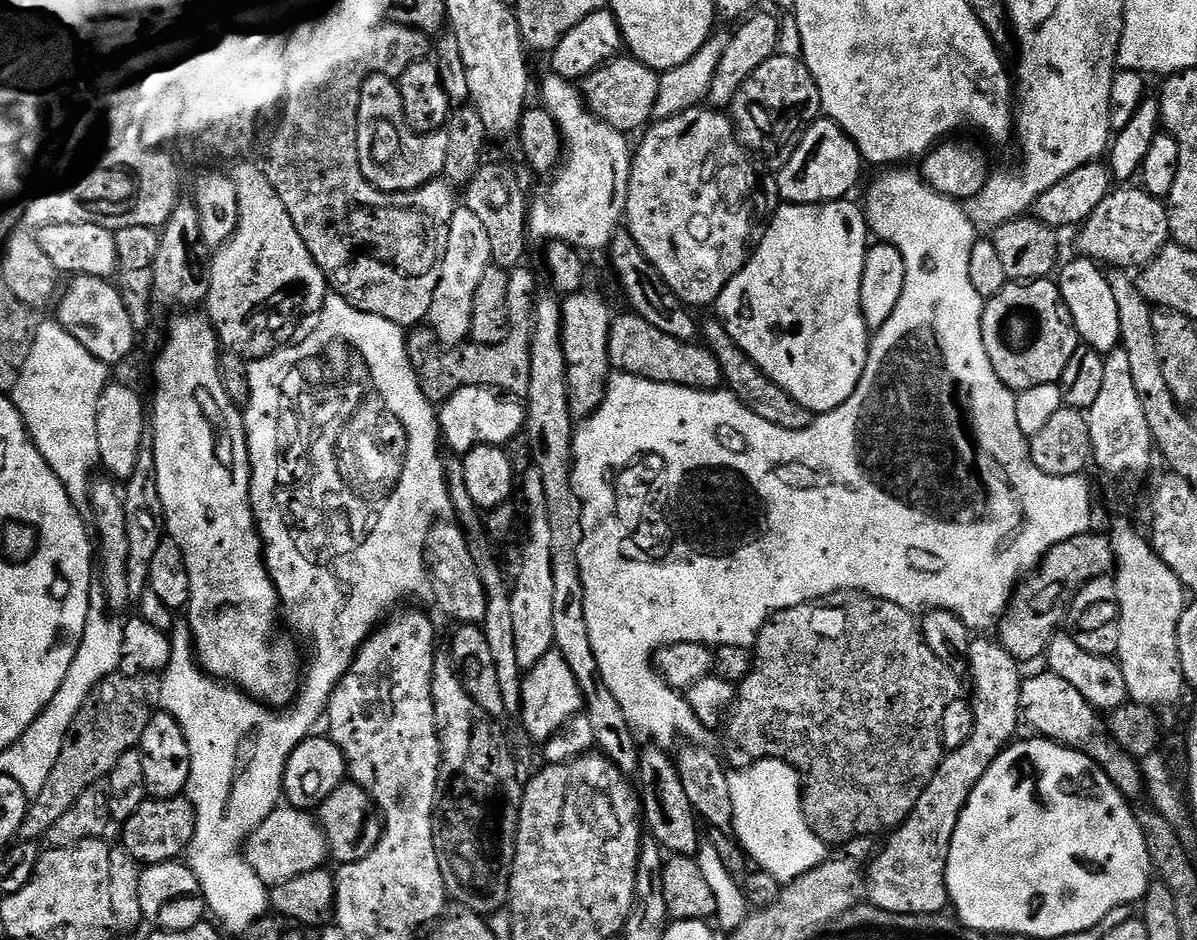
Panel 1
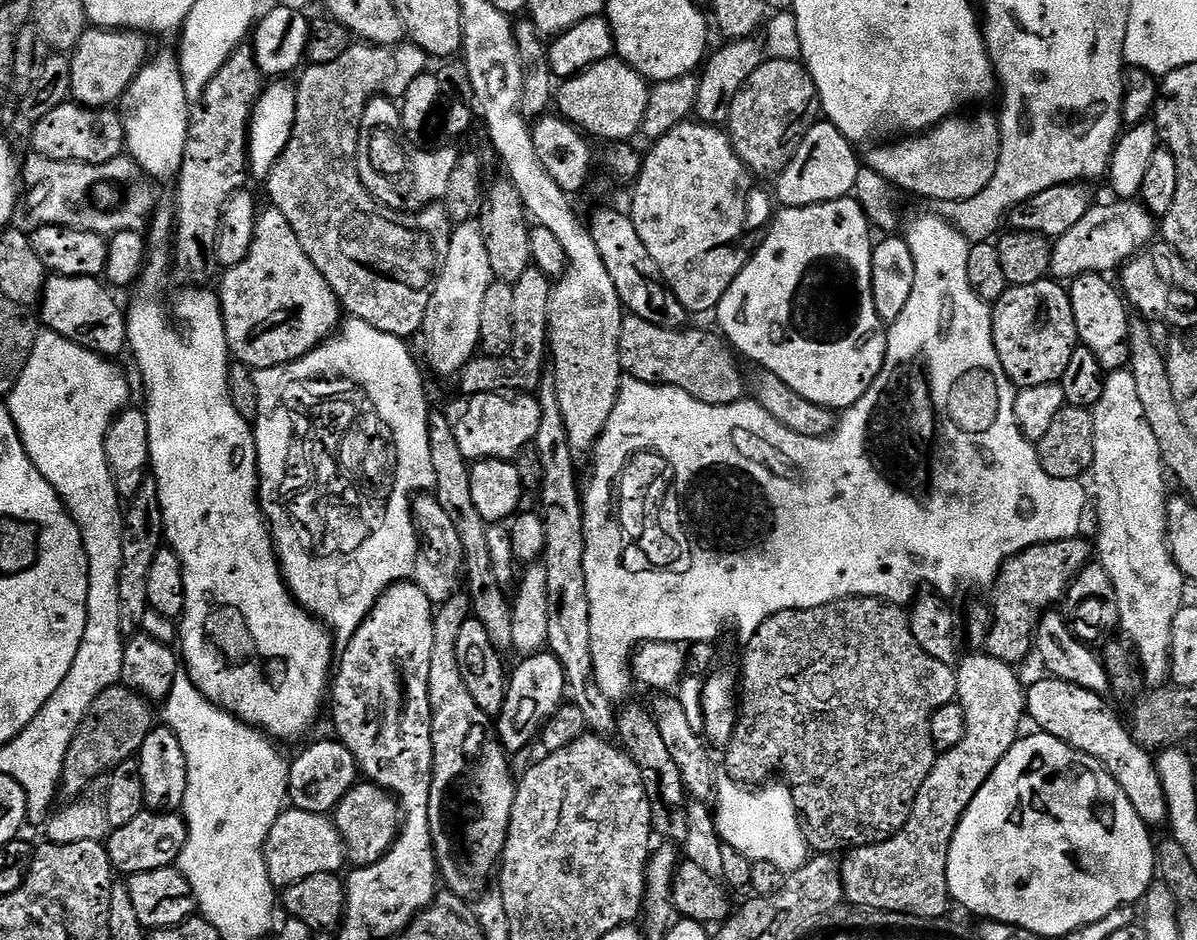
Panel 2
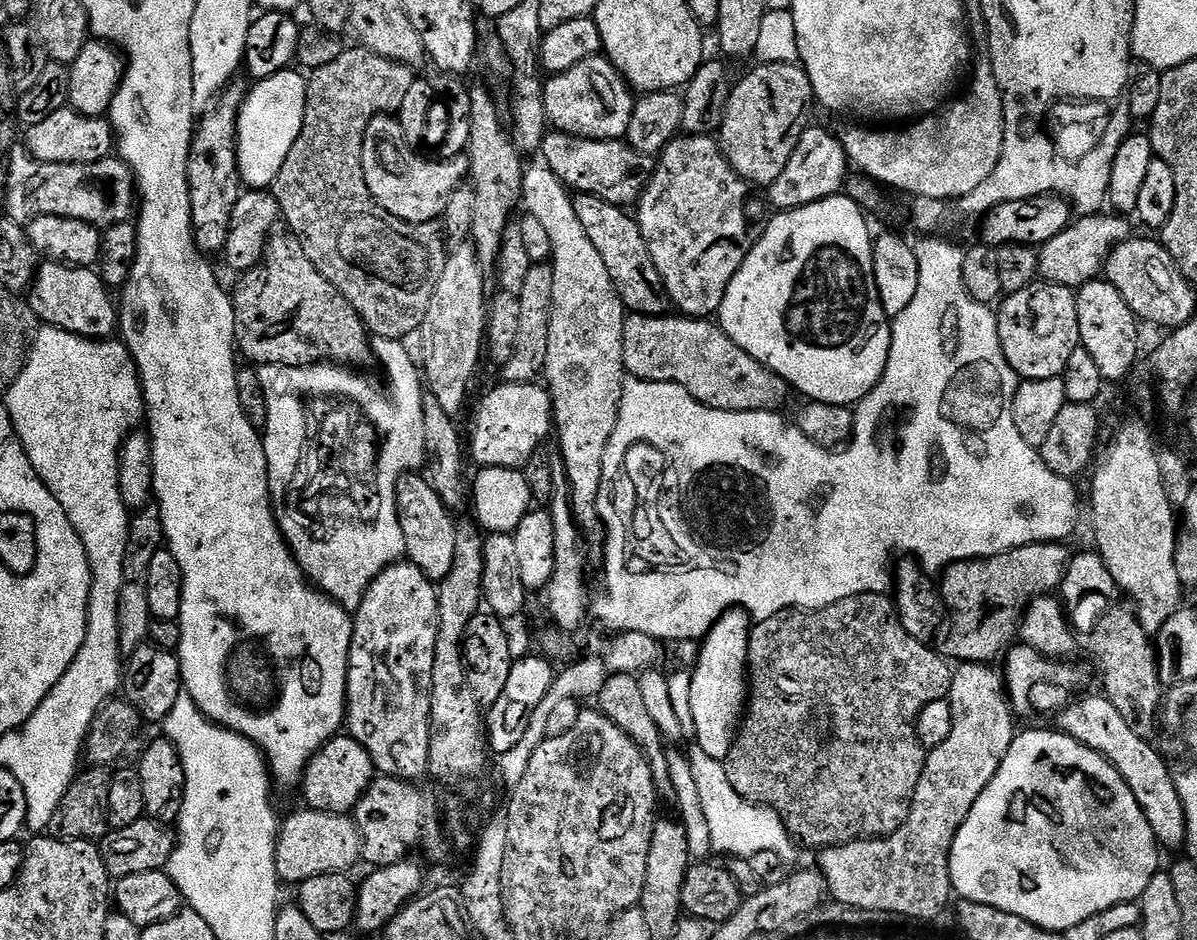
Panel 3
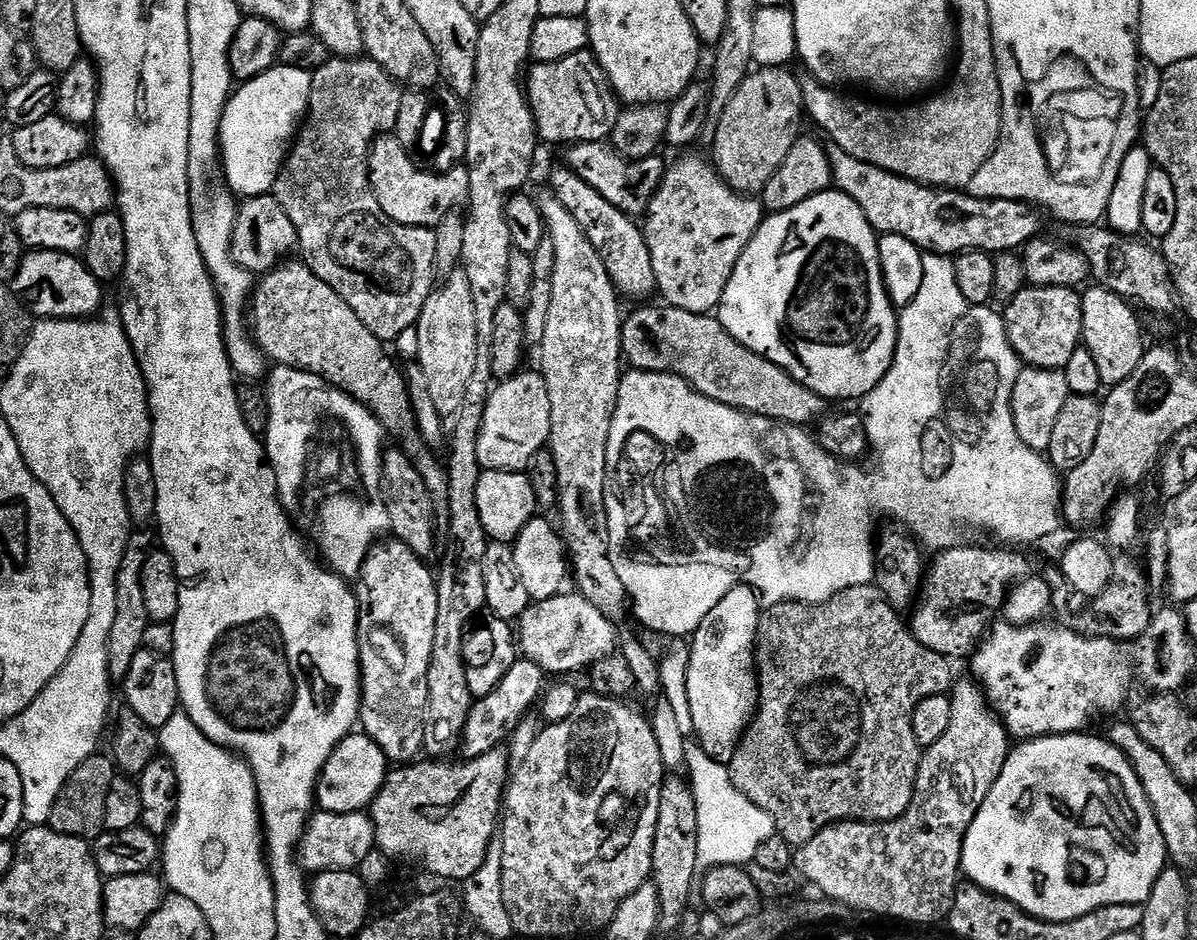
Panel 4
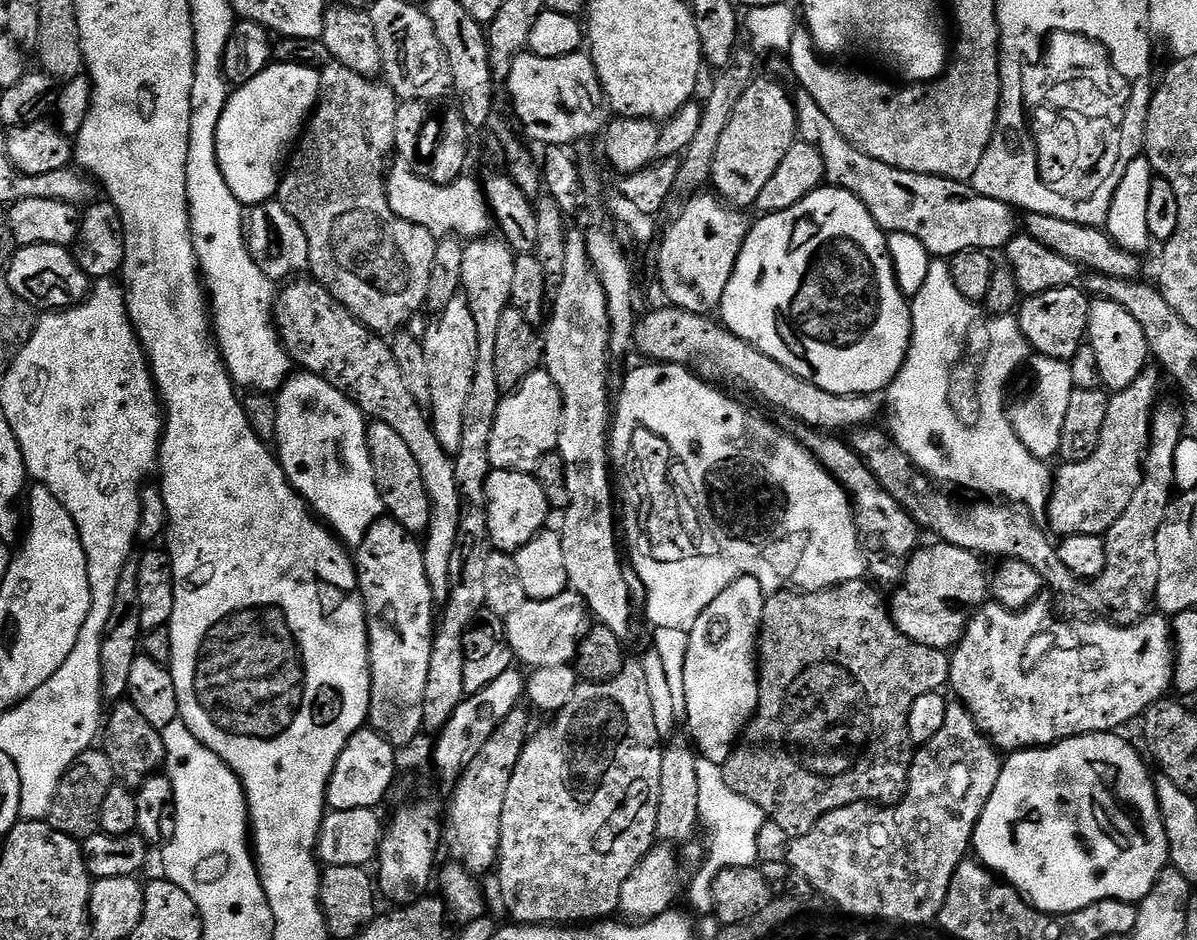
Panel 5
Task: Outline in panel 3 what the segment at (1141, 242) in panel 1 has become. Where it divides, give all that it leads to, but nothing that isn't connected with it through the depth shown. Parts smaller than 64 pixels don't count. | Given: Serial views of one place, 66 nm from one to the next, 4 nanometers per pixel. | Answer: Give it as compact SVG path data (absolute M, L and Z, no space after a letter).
M1081 215L1066 230L1062 230L1062 234L1039 245L1041 281L1079 290L1083 284L1088 284L1103 273L1104 263L1113 248L1133 235L1132 228L1124 221L1127 219L1123 215L1104 215Z

